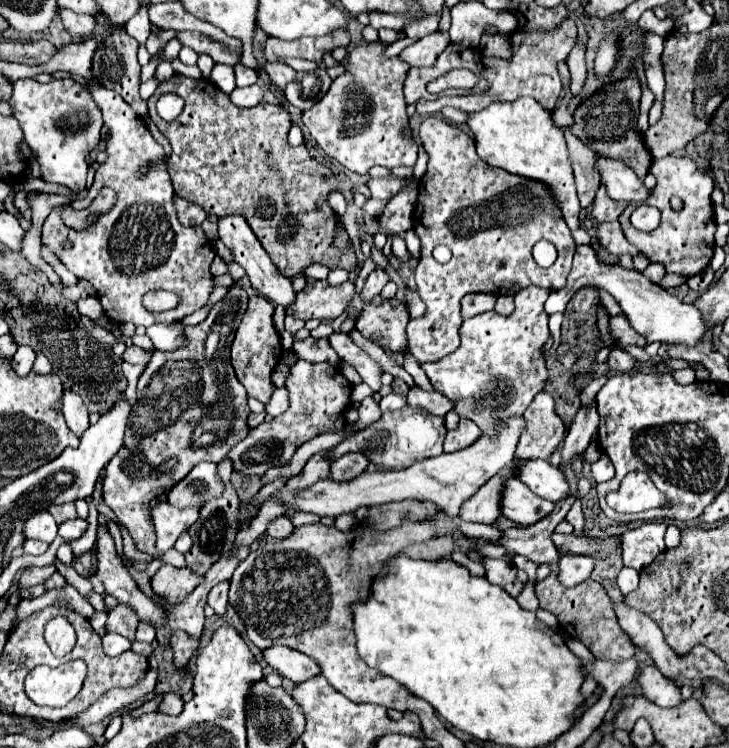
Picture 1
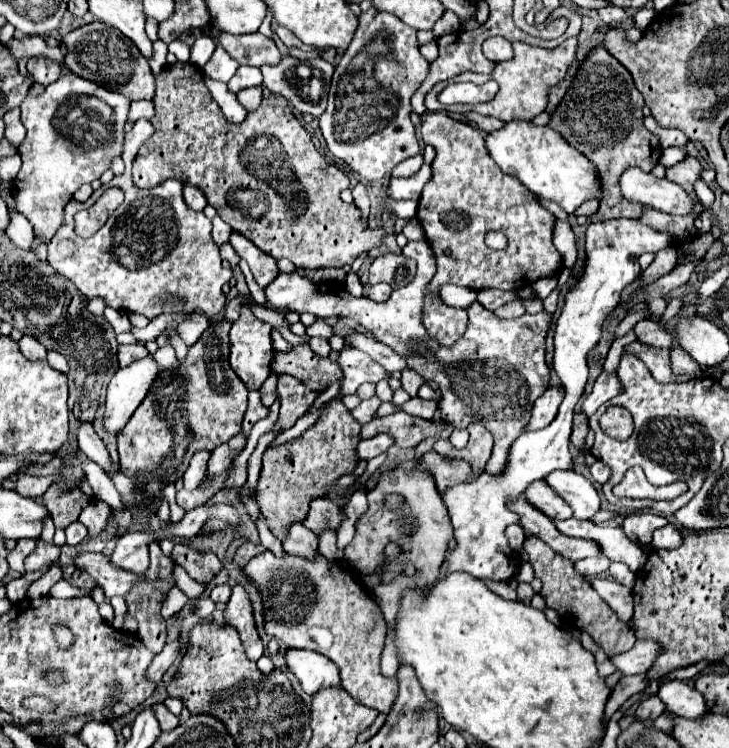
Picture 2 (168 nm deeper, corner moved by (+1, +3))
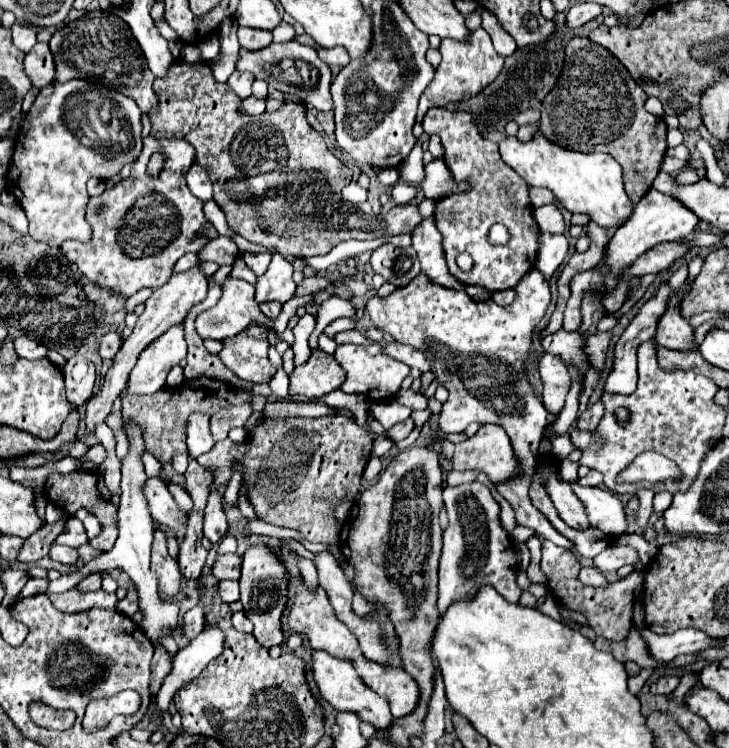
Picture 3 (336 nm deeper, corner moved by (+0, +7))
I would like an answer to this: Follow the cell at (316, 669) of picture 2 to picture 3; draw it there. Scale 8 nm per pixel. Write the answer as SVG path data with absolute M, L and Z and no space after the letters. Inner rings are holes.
M313 651L311 653L311 671L313 671L313 679L319 687L319 693L323 695L323 699L327 699L335 709L343 711L355 711L361 715L361 721L371 723L375 729L385 729L385 725L389 725L393 721L391 711L387 709L387 703L373 693L371 689L367 689L367 685L363 685L361 677L355 673L351 661L343 661L343 659L335 659L329 653L323 651Z

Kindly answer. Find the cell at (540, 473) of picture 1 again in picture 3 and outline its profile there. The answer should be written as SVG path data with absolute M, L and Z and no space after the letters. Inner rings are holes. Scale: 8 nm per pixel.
M577 481L569 485L575 491L575 495L581 499L581 503L585 505L591 527L597 527L613 537L619 537L625 533L627 529L625 509L617 495L601 487L583 487Z

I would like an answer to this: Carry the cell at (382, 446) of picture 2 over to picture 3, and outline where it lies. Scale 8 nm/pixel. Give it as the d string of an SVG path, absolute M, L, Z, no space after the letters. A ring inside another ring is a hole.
M407 419L407 421L401 421L401 423L393 425L393 427L391 427L389 431L385 431L383 435L385 435L387 439L391 439L393 443L397 443L397 441L405 439L405 437L411 433L413 427L415 427L415 425L413 425L413 419Z

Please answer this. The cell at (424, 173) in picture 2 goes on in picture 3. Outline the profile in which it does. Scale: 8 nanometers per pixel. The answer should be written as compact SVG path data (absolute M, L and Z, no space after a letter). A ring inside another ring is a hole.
M433 159L425 165L425 179L419 183L419 191L425 199L439 199L443 195L465 191L467 185L459 185L451 173L447 173L447 165L443 159Z

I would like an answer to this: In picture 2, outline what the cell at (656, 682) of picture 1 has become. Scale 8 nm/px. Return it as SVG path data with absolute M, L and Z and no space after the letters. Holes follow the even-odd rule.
M664 681L658 689L658 697L666 703L666 709L676 713L678 717L698 719L710 713L702 693L698 693L684 681Z

